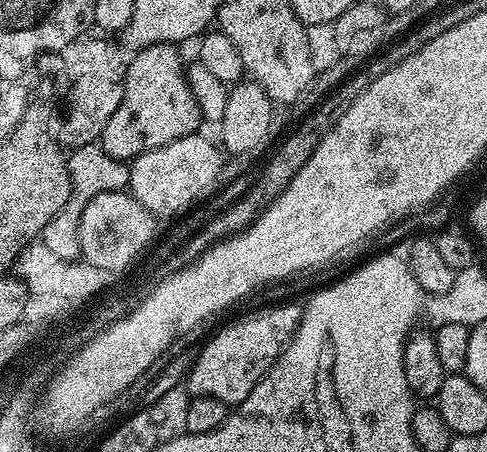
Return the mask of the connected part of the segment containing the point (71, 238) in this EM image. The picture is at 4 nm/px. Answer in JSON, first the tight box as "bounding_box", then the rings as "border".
{"bounding_box":[40,144,130,262],"border":[[[101,144],[79,145],[69,150],[66,158],[66,170],[70,176],[70,194],[68,203],[44,227],[40,242],[57,256],[60,262],[75,262],[81,258],[80,247],[80,219],[84,215],[84,207],[96,195],[117,193],[125,190],[130,184],[130,167],[125,161],[118,161],[108,151],[104,151]]]}

